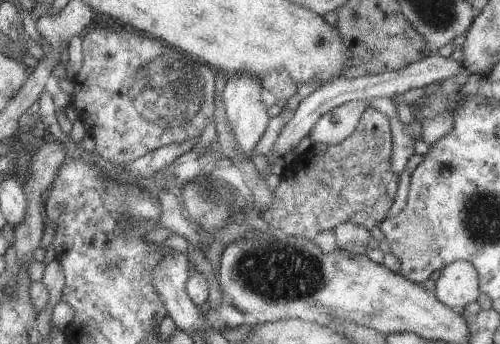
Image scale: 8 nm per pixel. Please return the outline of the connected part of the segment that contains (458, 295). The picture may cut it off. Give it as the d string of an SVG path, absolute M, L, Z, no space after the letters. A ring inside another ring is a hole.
M455 261L440 270L433 293L441 304L461 311L479 296L478 284L474 266L467 261Z

